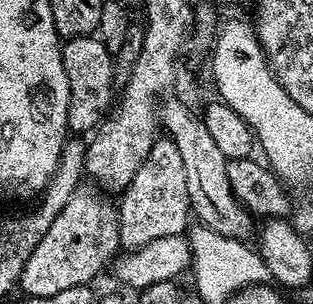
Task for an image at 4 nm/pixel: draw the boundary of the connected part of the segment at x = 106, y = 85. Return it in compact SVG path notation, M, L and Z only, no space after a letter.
M97 35L72 37L62 44L62 58L64 60L64 74L68 74L68 129L71 133L90 134L106 119L116 100L116 85L114 83L114 56L104 46L104 42Z

